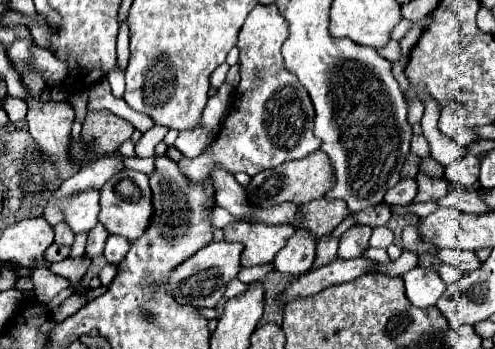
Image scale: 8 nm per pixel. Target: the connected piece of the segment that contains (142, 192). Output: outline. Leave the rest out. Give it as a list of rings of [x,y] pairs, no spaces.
[[[123,170],[117,172],[103,188],[101,188],[101,212],[99,222],[107,228],[109,234],[117,234],[127,238],[129,242],[139,240],[145,234],[145,228],[149,228],[153,218],[153,194],[149,186],[149,176],[135,172],[135,170]]]

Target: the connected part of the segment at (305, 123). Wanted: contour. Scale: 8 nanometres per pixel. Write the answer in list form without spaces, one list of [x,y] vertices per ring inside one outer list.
[[[257,4],[239,32],[241,82],[235,88],[229,114],[215,142],[195,160],[181,160],[179,170],[191,184],[199,184],[221,166],[227,172],[255,176],[287,160],[299,160],[319,150],[321,140],[313,134],[313,104],[299,80],[283,68],[281,46],[289,36],[287,20],[275,4]]]

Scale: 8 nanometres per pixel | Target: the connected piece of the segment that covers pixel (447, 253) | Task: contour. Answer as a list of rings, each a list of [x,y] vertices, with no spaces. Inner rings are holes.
[[[437,250],[435,256],[441,262],[455,266],[459,272],[467,272],[467,270],[473,270],[479,266],[477,256],[473,252],[467,252],[467,250]]]

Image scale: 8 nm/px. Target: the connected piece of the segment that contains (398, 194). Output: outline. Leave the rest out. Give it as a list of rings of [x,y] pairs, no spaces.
[[[401,178],[387,194],[385,202],[387,204],[397,204],[397,206],[407,206],[411,200],[417,196],[417,182],[415,178]]]

